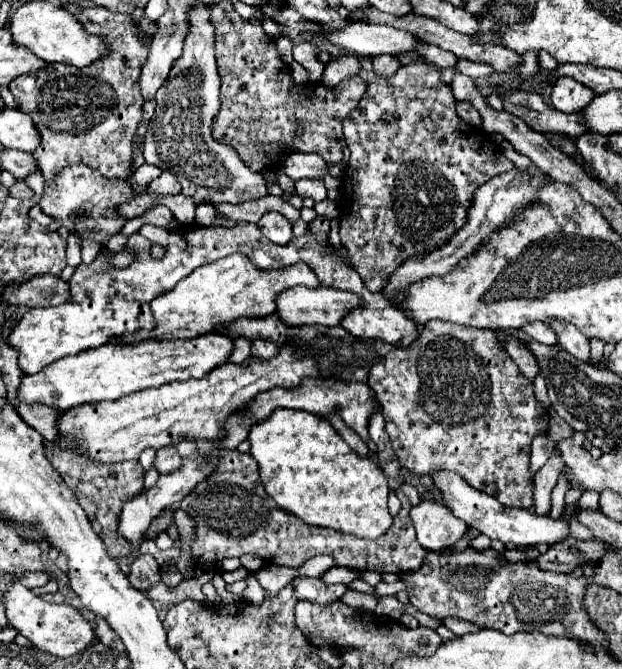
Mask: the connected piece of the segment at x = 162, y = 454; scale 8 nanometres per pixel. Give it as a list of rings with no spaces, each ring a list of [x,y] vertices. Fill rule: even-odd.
[[[162,449],[156,455],[156,469],[160,473],[168,473],[180,467],[180,455],[176,449]]]

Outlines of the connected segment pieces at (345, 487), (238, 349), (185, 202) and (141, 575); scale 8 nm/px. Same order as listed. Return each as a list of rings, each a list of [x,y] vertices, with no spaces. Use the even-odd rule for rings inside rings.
[[[276,409],[266,421],[252,425],[248,441],[250,455],[258,463],[264,489],[280,509],[296,515],[308,525],[332,527],[340,533],[350,533],[364,539],[376,539],[392,525],[386,505],[388,479],[384,471],[372,459],[358,457],[324,417],[304,413],[300,409]]]
[[[234,337],[234,349],[230,353],[230,361],[232,363],[238,363],[238,361],[244,361],[246,357],[250,357],[250,339],[248,337]]]
[[[168,195],[168,197],[162,197],[160,203],[166,205],[178,217],[180,223],[190,225],[194,221],[196,205],[194,205],[194,201],[190,197],[186,197],[186,195]]]
[[[140,555],[132,565],[130,565],[130,575],[128,575],[130,583],[146,593],[150,587],[154,587],[156,583],[160,583],[160,565],[156,563],[156,559],[152,555]]]

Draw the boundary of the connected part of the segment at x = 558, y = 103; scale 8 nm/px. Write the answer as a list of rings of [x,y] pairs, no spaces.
[[[572,77],[556,79],[556,83],[552,87],[552,95],[550,95],[552,107],[562,113],[580,111],[584,105],[588,105],[588,101],[592,101],[592,97],[594,97],[592,89],[588,89],[586,85],[580,85]]]

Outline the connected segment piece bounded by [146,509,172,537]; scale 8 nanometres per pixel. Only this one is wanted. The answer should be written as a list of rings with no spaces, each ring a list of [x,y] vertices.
[[[166,509],[166,513],[160,513],[158,523],[152,523],[152,527],[148,529],[146,537],[156,537],[160,531],[166,531],[170,523],[172,523],[172,511],[170,511],[170,509]]]

